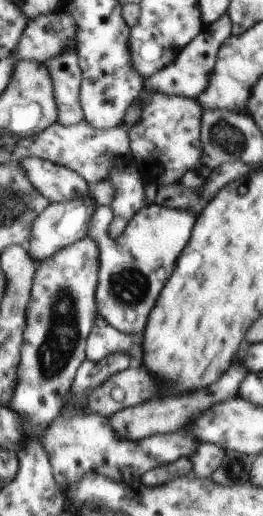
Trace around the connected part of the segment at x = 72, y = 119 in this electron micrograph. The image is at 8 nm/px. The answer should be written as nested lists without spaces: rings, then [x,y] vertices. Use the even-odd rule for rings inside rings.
[[[76,48],[44,62],[52,66],[51,78],[56,78],[56,96],[60,98],[60,124],[77,125],[85,116],[80,104],[82,71]]]

